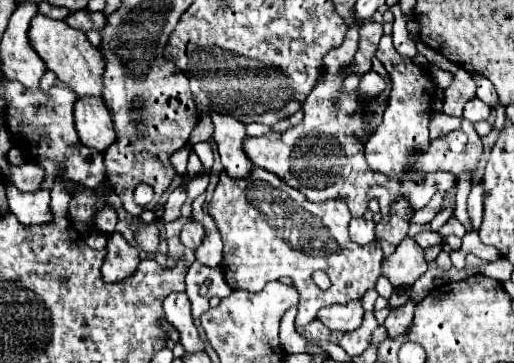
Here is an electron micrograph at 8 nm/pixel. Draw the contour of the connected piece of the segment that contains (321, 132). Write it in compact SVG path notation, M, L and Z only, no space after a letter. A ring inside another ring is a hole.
M351 27L345 35L343 45L331 49L323 57L323 69L317 79L317 85L303 103L305 119L301 121L301 125L291 127L285 133L269 131L263 137L245 137L243 141L245 153L255 165L261 165L263 169L279 175L287 185L297 187L313 203L337 197L345 199L351 217L363 217L369 199L379 201L383 217L389 217L391 205L399 199L408 201L414 210L421 209L429 203L436 192L450 189L455 184L456 177L449 172L436 171L428 173L427 177L419 182L413 182L407 171L415 163L415 157L411 157L407 169L397 179L389 179L383 173L375 173L367 167L367 161L363 157L365 131L361 117L375 111L373 99L363 101L355 93L339 93L341 87L339 71L353 59L357 51L357 37L359 37L357 27Z

